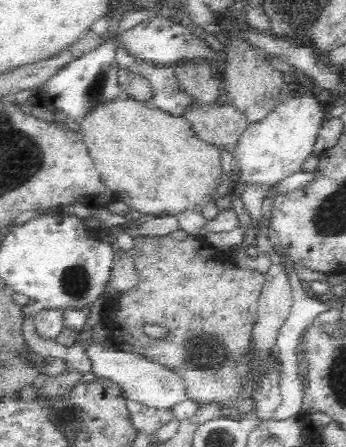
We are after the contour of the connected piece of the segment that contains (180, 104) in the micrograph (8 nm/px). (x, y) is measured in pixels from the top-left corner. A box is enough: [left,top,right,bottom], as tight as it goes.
[115,49,195,117]

